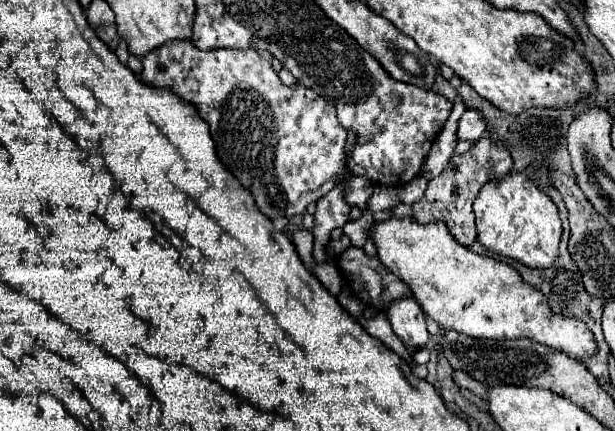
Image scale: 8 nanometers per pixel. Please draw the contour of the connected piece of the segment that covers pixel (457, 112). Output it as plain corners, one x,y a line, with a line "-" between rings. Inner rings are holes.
463,101
454,103
449,118
444,124
442,131
440,131
438,139
434,141
434,145
432,145
432,149
430,149
424,165
422,165
422,175
426,179
432,179
432,177
436,177
438,171
444,171
444,167
450,161
450,157
454,155
454,147
458,143
456,135
458,121
466,109
467,107

